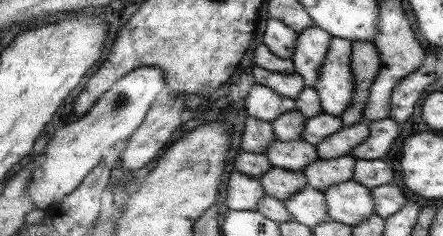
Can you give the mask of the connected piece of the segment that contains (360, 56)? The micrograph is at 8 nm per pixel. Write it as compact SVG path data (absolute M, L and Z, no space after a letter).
M352 41L350 52L350 70L353 77L353 96L349 106L339 117L344 126L367 123L363 121L363 109L369 97L371 85L377 79L381 60L377 58L377 49L372 42Z

